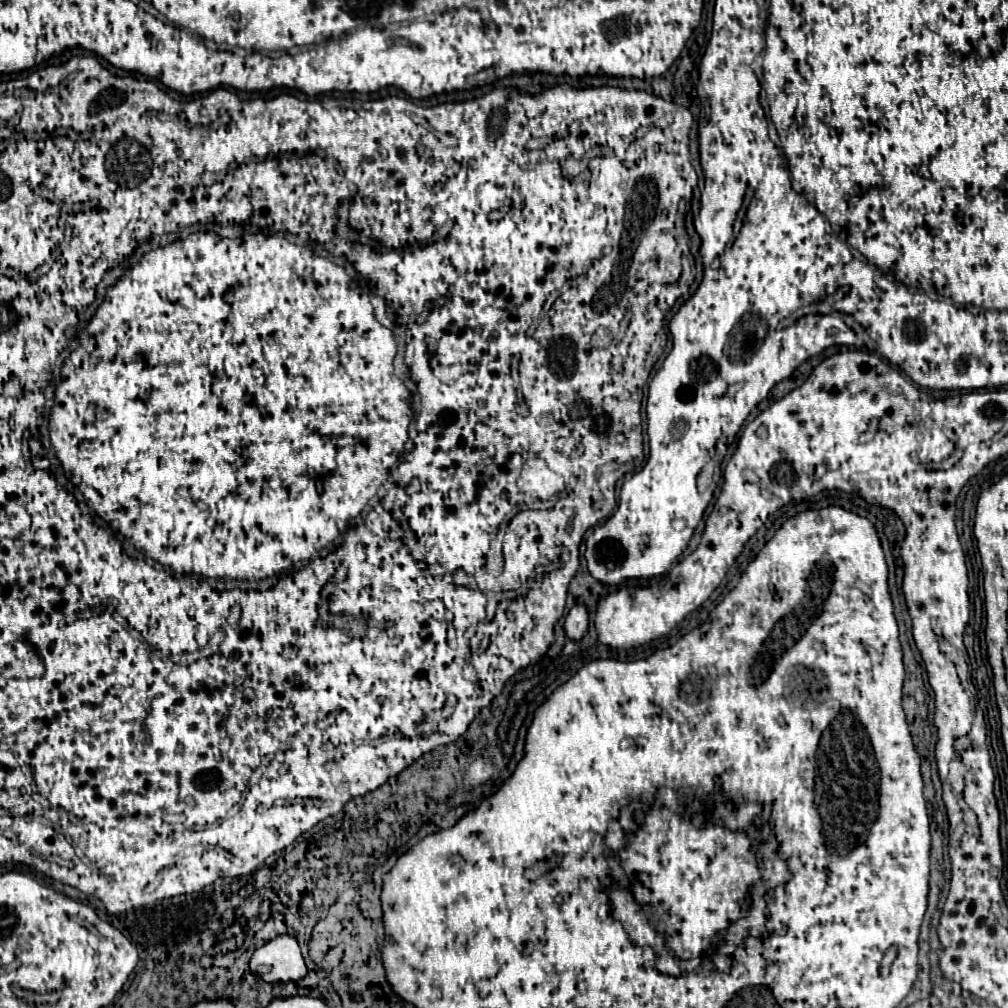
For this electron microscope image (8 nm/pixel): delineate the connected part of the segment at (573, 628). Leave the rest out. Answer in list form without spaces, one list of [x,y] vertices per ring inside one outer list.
[[[574,605],[566,615],[564,631],[570,639],[582,639],[588,631],[588,609],[584,605]]]

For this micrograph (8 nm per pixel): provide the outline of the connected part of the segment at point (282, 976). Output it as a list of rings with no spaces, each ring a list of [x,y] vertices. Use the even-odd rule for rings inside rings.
[[[278,935],[264,947],[256,949],[250,961],[250,971],[260,975],[266,983],[298,981],[308,975],[300,945],[294,935]]]

